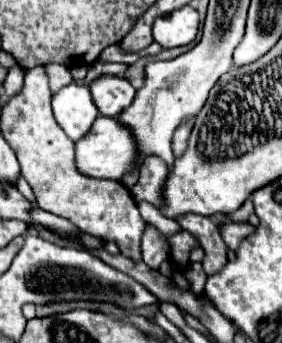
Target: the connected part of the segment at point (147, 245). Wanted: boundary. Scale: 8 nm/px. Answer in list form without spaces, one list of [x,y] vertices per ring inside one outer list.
[[[148,226],[142,236],[142,258],[152,270],[158,270],[160,264],[168,260],[166,238],[154,226]]]

